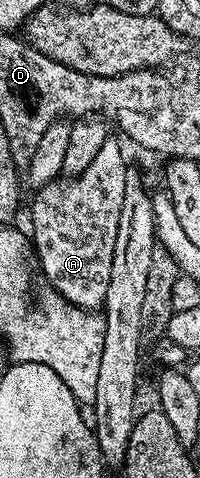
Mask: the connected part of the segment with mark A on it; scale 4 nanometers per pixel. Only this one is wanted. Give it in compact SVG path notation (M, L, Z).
M109 136L105 143L101 144L101 149L93 158L92 163L85 168L85 172L69 181L53 180L36 191L33 196L35 198L31 206L33 226L31 239L40 273L44 274L48 280L46 283L55 293L84 310L100 309L107 296L128 167L128 161L125 162L118 140L115 136Z

